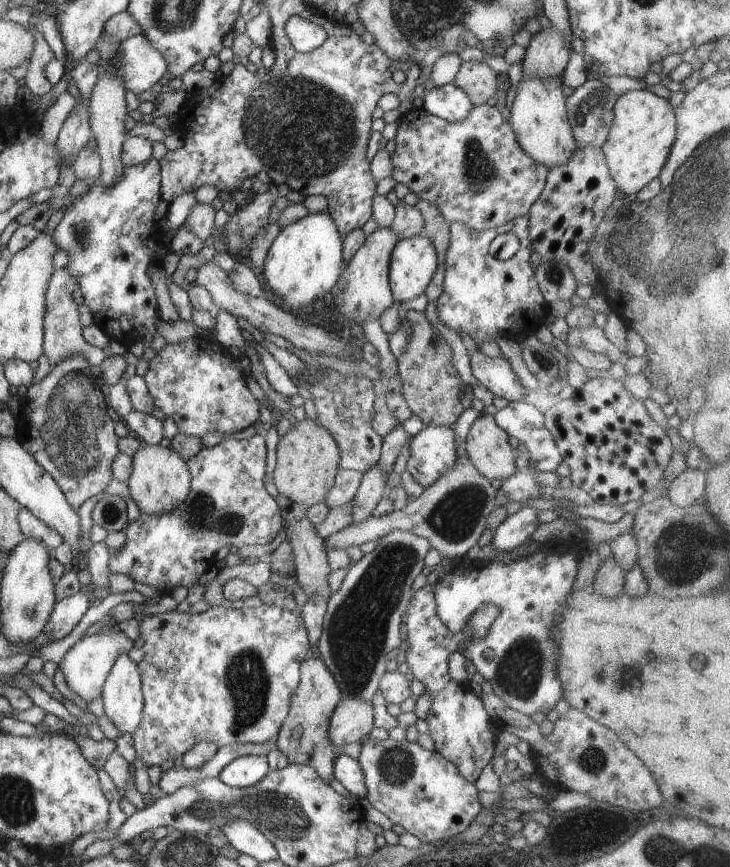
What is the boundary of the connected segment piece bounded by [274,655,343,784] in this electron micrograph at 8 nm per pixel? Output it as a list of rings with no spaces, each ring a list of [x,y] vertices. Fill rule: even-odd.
[[[318,655],[304,659],[300,672],[300,684],[292,695],[288,716],[282,723],[274,746],[288,759],[290,765],[312,767],[329,784],[334,779],[334,761],[338,756],[334,752],[334,745],[331,745],[329,722],[343,692]]]

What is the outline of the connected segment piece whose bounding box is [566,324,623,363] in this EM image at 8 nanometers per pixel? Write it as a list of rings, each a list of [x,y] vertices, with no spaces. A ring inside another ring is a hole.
[[[595,324],[589,327],[570,327],[566,344],[569,348],[586,349],[593,353],[606,355],[613,363],[623,360],[620,348]]]

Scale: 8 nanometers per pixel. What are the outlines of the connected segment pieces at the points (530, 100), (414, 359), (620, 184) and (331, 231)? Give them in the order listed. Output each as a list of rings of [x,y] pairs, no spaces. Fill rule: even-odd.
[[[523,76],[509,118],[516,140],[525,153],[549,169],[564,166],[578,148],[567,117],[565,103],[567,97],[560,88],[562,84],[562,78],[542,79]]]
[[[407,310],[406,318],[410,322],[410,341],[402,356],[397,359],[401,378],[401,393],[410,410],[425,426],[451,428],[463,413],[460,405],[461,378],[452,365],[452,351],[448,342],[432,331],[432,325],[423,312]]]
[[[644,89],[633,90],[619,95],[613,108],[614,120],[607,139],[601,145],[610,176],[614,179],[620,195],[636,196],[651,180],[658,179],[660,171],[666,164],[672,143],[677,135],[677,118],[673,107],[666,99],[656,96]]]
[[[310,214],[284,227],[272,242],[262,276],[268,290],[280,298],[280,308],[296,313],[325,301],[343,272],[343,238],[328,214]]]

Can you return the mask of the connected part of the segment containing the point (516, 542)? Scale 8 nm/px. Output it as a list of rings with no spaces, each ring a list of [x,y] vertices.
[[[524,505],[520,512],[508,515],[493,532],[491,546],[497,551],[509,552],[524,545],[540,524],[536,517],[537,512],[536,509]]]

